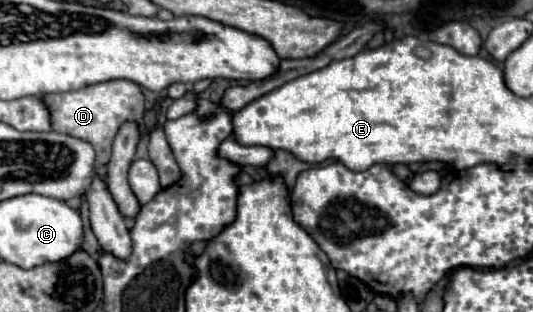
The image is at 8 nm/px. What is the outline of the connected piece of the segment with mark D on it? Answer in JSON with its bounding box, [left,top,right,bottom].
[42,79,144,167]

